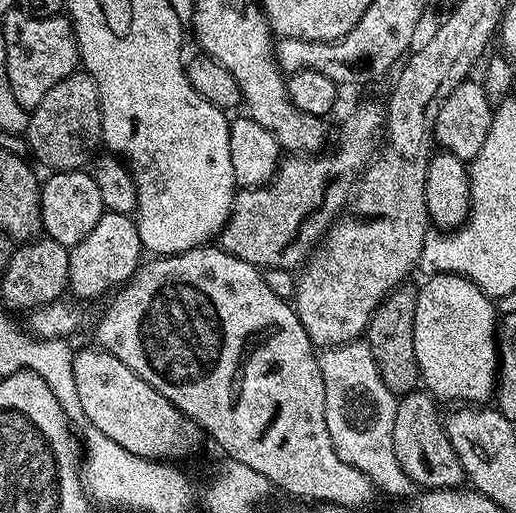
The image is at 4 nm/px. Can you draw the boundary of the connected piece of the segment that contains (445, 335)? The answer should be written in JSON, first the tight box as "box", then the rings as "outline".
{"box":[413,273,499,403],"outline":[[[437,273],[418,286],[419,294],[413,315],[413,348],[417,351],[419,375],[426,392],[443,401],[455,403],[487,403],[496,396],[499,376],[496,302],[486,297],[468,277],[456,273]]]}

